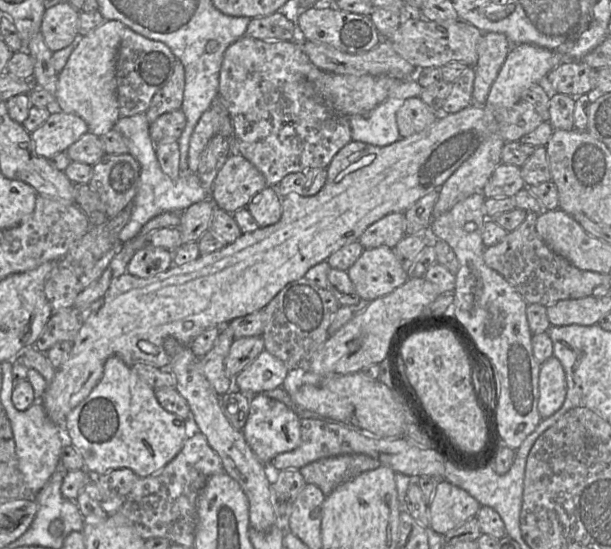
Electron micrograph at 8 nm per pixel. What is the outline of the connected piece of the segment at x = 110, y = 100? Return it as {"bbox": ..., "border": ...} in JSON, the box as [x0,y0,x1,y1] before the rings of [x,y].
{"bbox":[52,20,125,137],"border":[[[105,20],[87,35],[80,37],[66,65],[58,74],[52,109],[81,117],[89,131],[98,137],[113,129],[121,117],[117,98],[116,60],[125,28],[120,21]]]}

